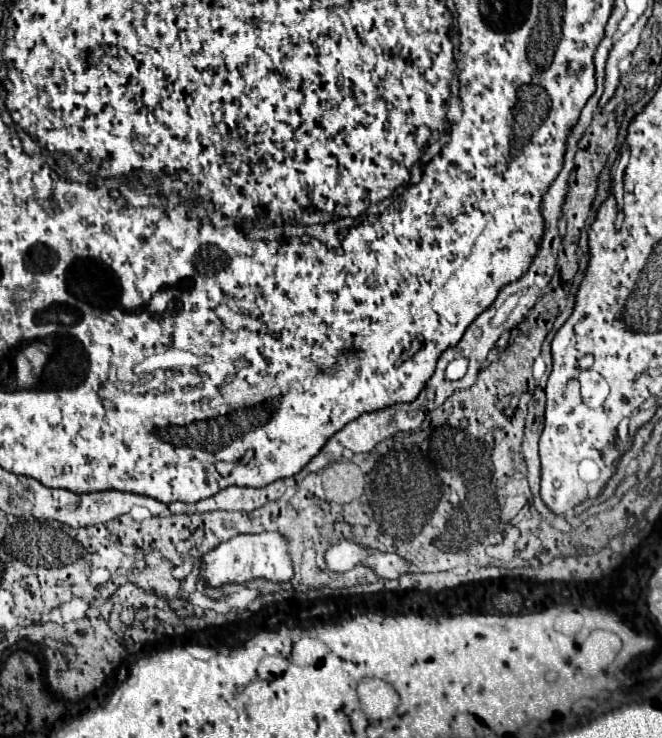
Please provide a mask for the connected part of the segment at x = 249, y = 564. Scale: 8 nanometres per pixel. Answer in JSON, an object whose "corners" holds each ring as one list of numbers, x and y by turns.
{"corners":[[261,532,261,534,239,534,209,554,203,556,201,578,211,586,221,586,227,582,247,582,253,578,265,578,273,582,287,582,293,576,293,566,289,564,287,538,279,532]]}

